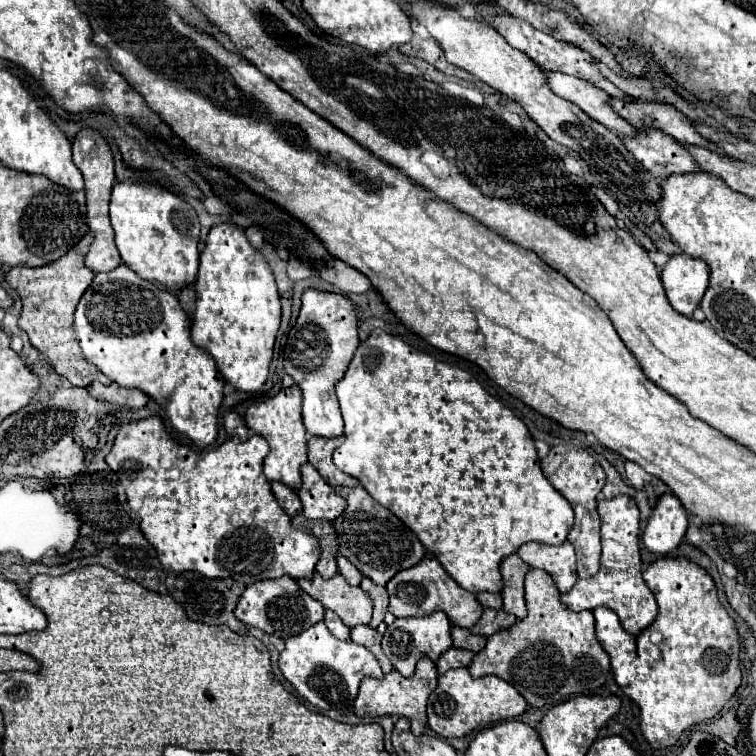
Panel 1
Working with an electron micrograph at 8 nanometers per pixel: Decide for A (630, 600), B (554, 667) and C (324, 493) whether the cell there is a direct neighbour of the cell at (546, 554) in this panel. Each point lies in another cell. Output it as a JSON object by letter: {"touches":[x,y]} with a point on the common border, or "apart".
{"A":{"touches":[571,588]},"B":{"touches":[550,576]},"C":"apart"}

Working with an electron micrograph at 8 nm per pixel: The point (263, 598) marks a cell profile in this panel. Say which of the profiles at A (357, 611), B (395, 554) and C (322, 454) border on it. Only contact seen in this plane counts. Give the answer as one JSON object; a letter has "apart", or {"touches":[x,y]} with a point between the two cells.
{"A":{"touches":[310,595]},"B":"apart","C":"apart"}

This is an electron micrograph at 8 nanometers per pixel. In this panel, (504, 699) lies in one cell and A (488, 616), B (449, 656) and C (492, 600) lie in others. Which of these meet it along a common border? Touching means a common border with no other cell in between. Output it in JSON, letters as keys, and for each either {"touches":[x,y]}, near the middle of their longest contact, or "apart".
{"A":"apart","B":{"touches":[452,669]},"C":"apart"}

